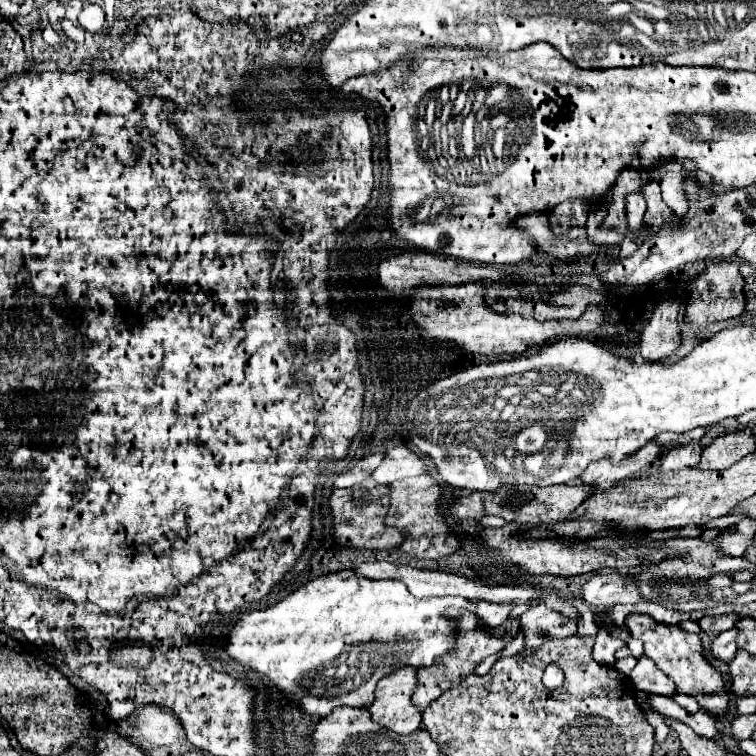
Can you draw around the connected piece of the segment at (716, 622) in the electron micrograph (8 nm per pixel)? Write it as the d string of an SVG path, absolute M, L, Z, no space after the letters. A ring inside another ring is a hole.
M721 614L721 616L703 616L699 620L699 626L705 630L707 636L717 636L723 630L733 628L741 620L739 614Z

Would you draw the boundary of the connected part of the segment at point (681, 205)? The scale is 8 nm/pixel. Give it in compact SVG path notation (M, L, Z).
M669 172L661 180L661 192L665 204L679 216L683 218L689 210L689 202L683 194L683 176L679 172Z

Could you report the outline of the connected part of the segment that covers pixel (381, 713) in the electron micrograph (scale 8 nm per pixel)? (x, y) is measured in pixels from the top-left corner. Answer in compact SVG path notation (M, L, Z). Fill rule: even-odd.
M403 666L403 668L395 670L393 674L385 676L377 686L375 702L369 708L373 720L377 724L381 724L383 728L393 730L397 734L407 736L407 734L415 732L421 726L421 710L411 704L411 696L415 692L415 688L417 688L417 668L413 668L413 666Z

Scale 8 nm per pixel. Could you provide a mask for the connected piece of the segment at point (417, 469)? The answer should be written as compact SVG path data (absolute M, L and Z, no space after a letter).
M397 446L385 452L385 460L373 472L373 480L377 484L391 484L395 480L409 478L409 476L421 476L421 474L425 474L425 464L421 456L417 456L407 446Z

